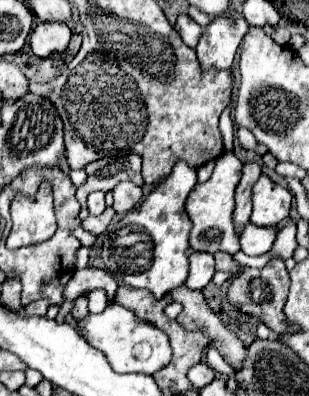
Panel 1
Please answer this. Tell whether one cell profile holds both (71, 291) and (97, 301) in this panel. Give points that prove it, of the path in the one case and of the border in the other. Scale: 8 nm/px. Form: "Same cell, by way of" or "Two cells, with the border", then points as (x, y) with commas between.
Two cells, with the border (89, 292), (92, 290), (104, 289), (107, 292), (109, 303)

